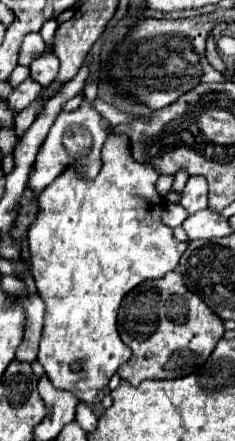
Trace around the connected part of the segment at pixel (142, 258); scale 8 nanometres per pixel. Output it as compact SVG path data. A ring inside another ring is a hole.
M115 126L107 130L101 162L103 166L93 180L87 176L81 178L77 164L67 166L67 170L39 194L35 222L29 226L27 234L35 286L45 302L45 326L37 360L43 364L55 388L69 390L85 402L101 402L109 378L131 358L131 350L117 334L117 310L123 296L143 280L157 280L175 270L187 250L187 242L179 242L173 230L161 220L165 200L155 186L159 170L135 162L135 158L131 158L131 146L127 146L127 134L119 134Z

